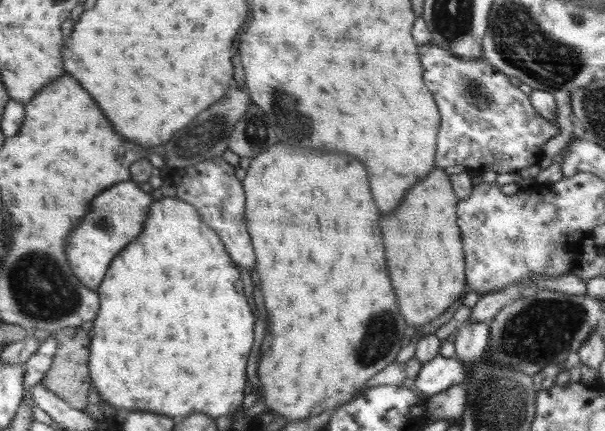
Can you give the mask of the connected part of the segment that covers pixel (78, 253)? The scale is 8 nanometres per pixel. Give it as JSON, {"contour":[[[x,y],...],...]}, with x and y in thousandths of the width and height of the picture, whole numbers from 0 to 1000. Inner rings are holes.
{"contour":[[[221,420],[187,429],[187,439],[174,439],[174,448],[154,466],[147,503],[117,541],[114,578],[107,575],[121,633],[140,666],[157,673],[170,657],[185,606],[231,548],[253,469],[250,450],[236,445]]]}

